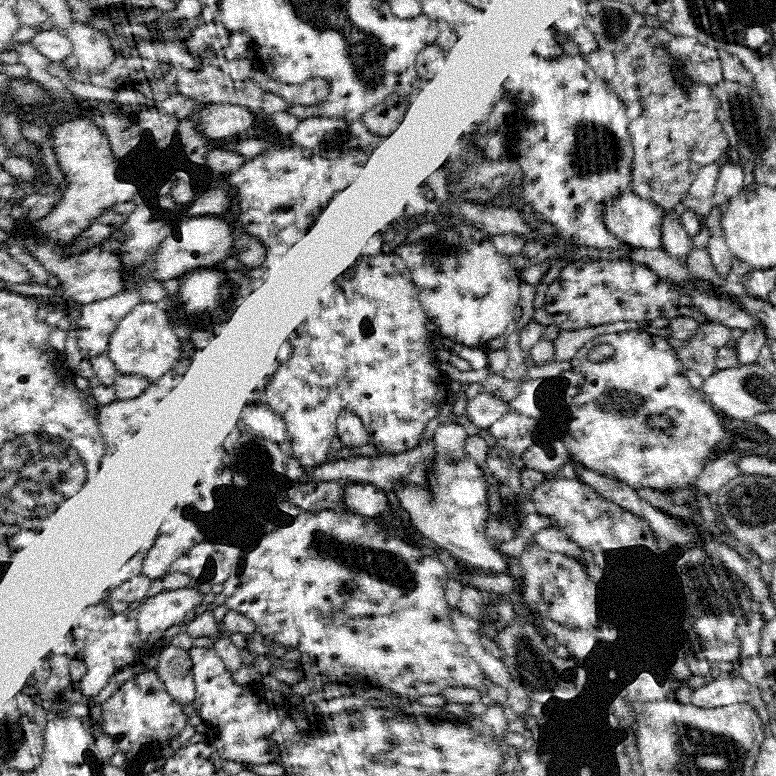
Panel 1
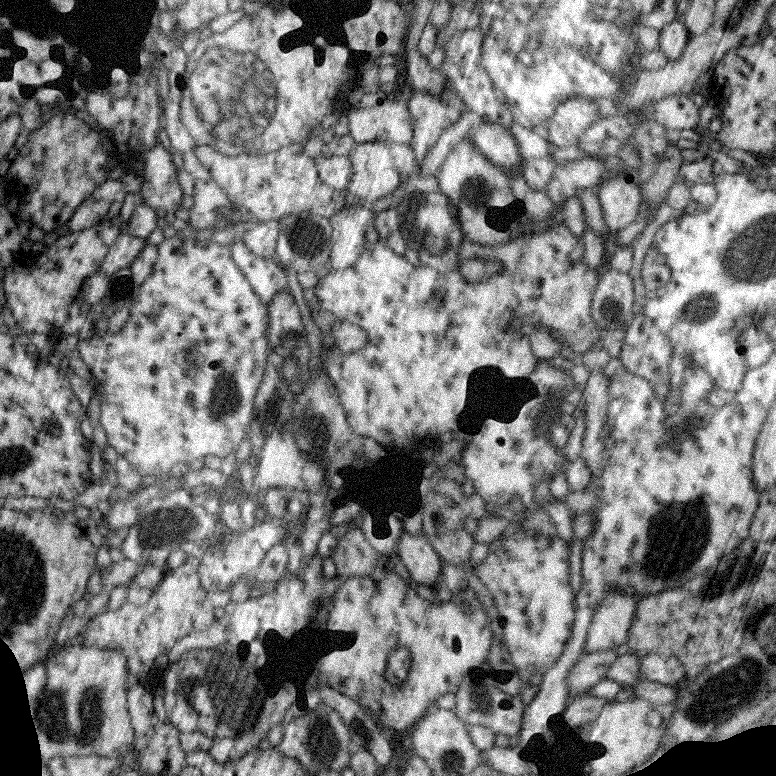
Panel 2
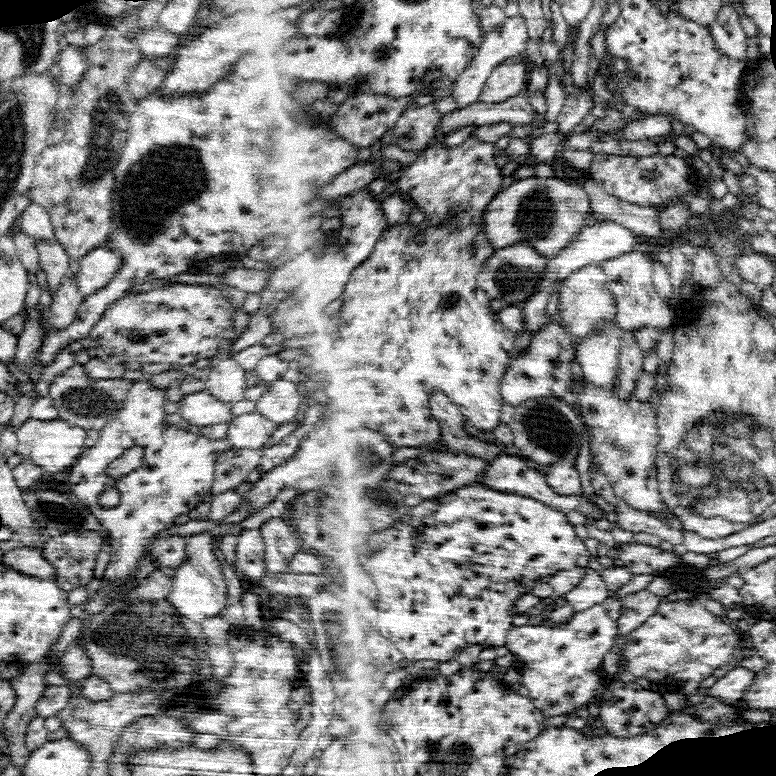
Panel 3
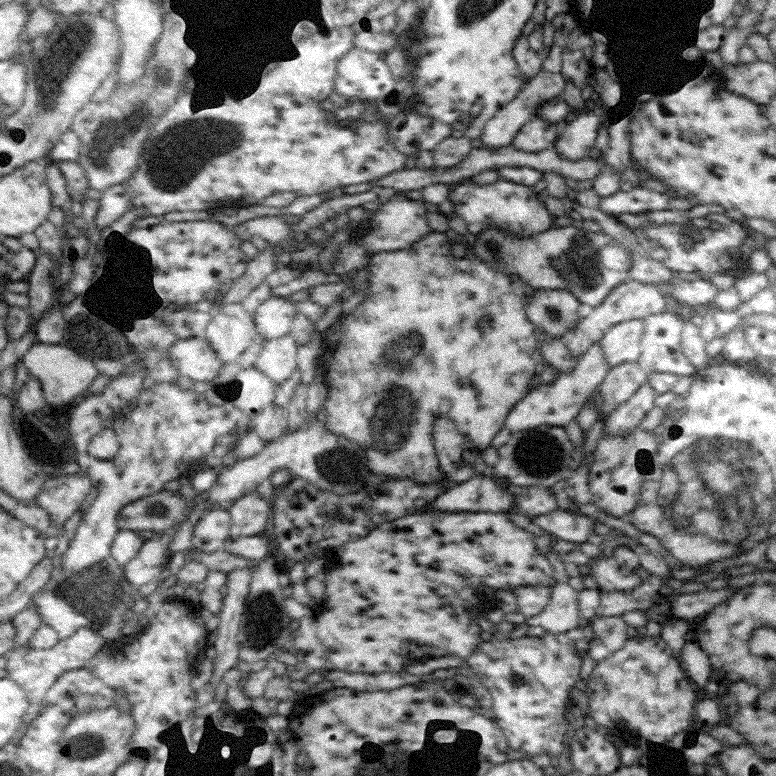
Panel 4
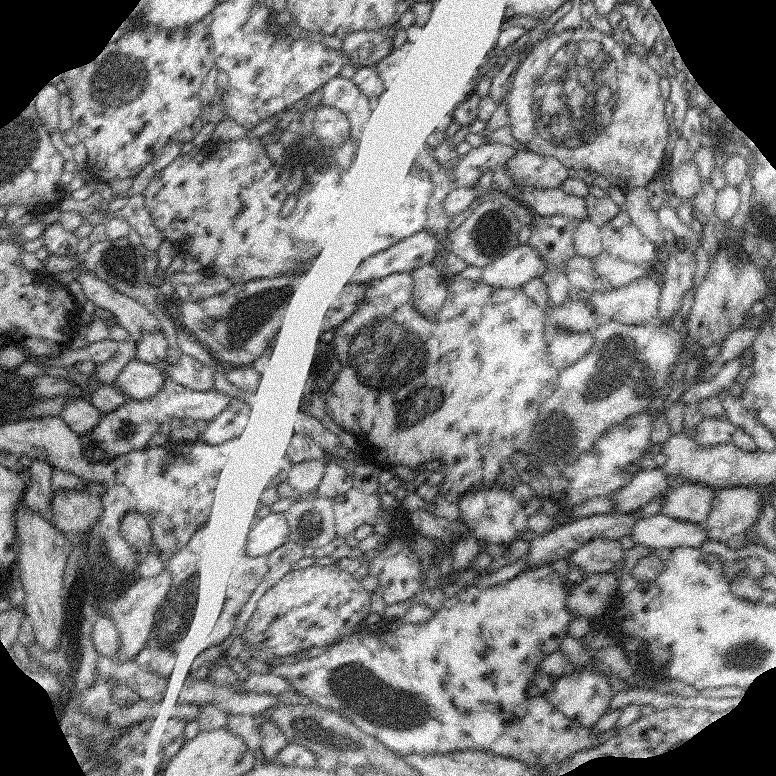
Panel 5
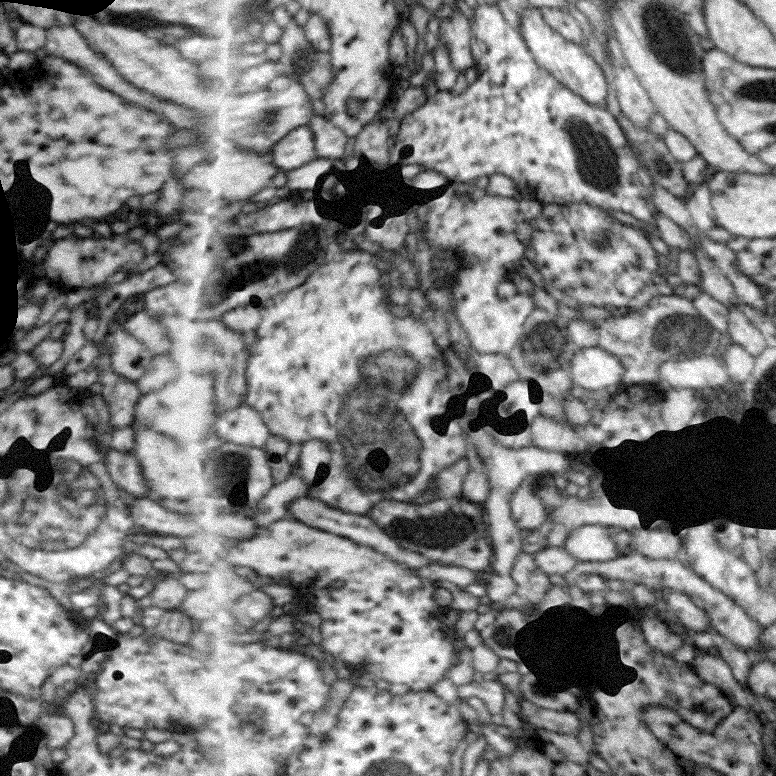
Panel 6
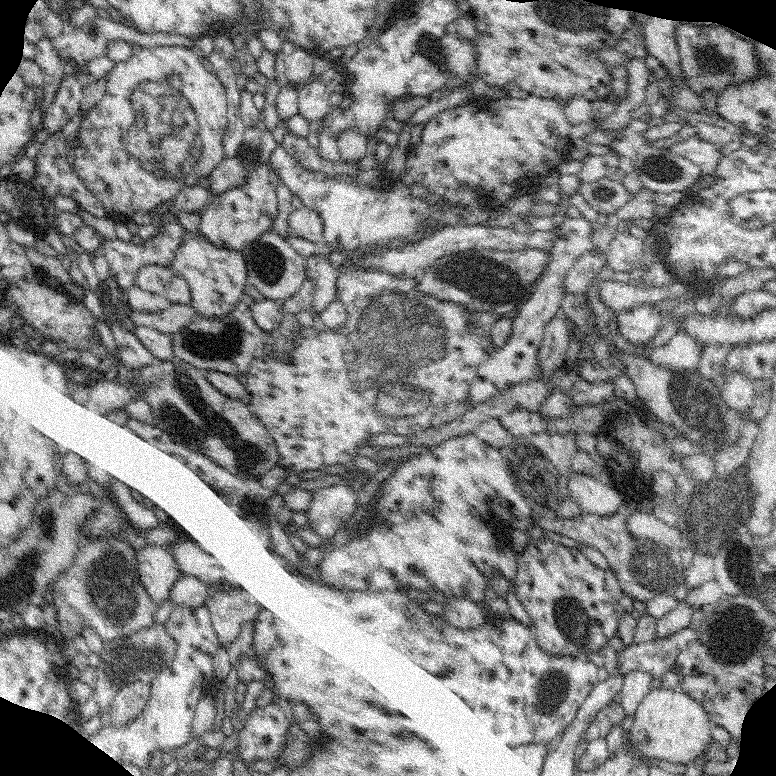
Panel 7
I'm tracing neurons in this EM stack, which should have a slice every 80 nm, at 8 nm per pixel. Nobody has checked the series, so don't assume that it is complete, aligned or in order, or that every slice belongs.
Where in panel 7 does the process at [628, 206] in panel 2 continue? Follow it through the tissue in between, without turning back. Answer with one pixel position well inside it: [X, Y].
[157, 567]

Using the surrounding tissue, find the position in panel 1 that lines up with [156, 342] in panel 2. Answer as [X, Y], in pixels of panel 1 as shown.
[322, 618]

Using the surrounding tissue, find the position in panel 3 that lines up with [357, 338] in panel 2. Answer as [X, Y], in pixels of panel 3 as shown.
[435, 396]

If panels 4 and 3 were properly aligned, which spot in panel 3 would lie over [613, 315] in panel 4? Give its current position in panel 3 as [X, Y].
[571, 265]

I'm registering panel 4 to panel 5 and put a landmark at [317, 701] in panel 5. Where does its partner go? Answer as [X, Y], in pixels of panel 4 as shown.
[122, 175]

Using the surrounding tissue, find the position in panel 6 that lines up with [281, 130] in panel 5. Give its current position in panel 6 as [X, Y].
[290, 638]

